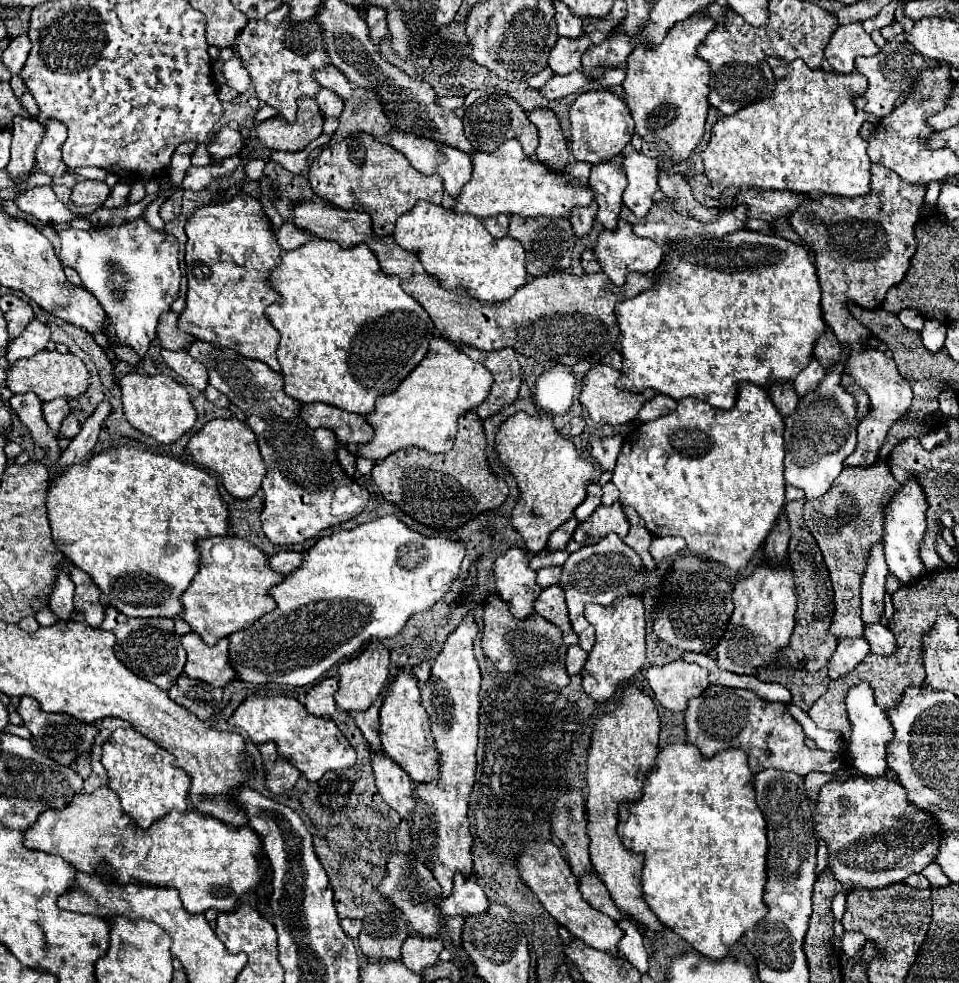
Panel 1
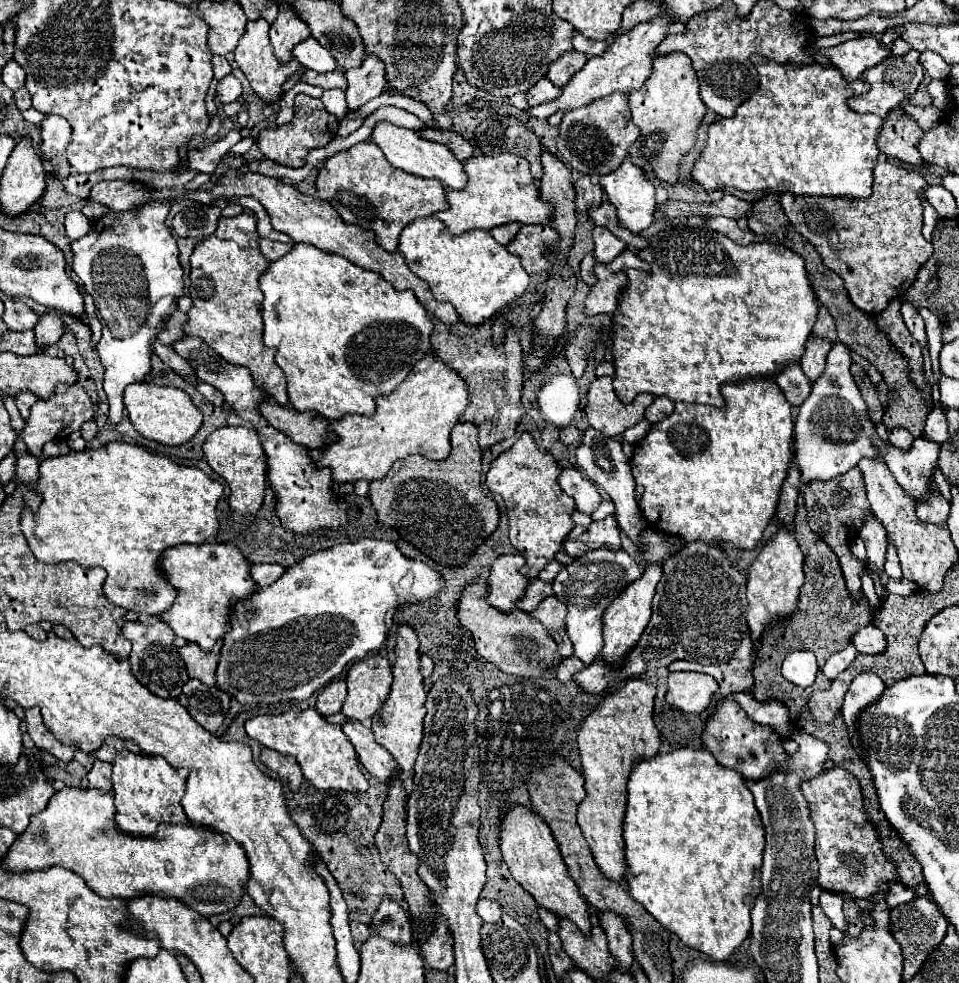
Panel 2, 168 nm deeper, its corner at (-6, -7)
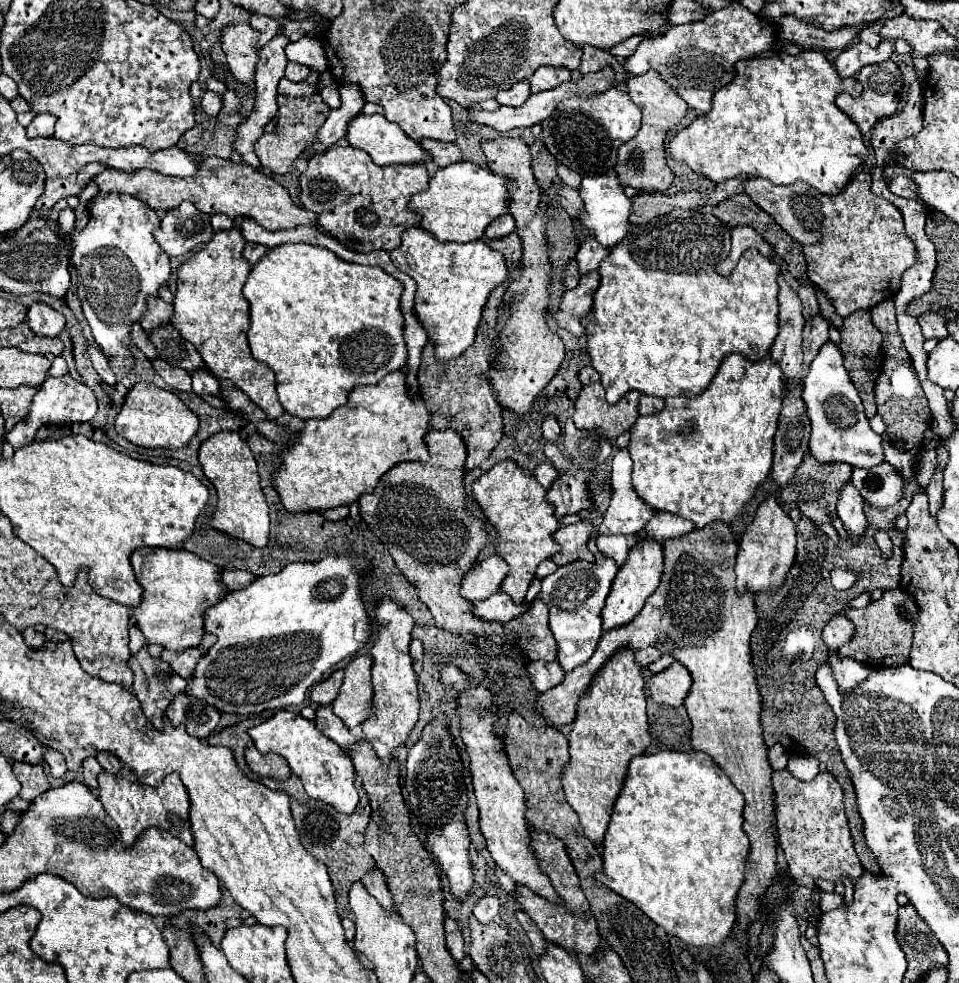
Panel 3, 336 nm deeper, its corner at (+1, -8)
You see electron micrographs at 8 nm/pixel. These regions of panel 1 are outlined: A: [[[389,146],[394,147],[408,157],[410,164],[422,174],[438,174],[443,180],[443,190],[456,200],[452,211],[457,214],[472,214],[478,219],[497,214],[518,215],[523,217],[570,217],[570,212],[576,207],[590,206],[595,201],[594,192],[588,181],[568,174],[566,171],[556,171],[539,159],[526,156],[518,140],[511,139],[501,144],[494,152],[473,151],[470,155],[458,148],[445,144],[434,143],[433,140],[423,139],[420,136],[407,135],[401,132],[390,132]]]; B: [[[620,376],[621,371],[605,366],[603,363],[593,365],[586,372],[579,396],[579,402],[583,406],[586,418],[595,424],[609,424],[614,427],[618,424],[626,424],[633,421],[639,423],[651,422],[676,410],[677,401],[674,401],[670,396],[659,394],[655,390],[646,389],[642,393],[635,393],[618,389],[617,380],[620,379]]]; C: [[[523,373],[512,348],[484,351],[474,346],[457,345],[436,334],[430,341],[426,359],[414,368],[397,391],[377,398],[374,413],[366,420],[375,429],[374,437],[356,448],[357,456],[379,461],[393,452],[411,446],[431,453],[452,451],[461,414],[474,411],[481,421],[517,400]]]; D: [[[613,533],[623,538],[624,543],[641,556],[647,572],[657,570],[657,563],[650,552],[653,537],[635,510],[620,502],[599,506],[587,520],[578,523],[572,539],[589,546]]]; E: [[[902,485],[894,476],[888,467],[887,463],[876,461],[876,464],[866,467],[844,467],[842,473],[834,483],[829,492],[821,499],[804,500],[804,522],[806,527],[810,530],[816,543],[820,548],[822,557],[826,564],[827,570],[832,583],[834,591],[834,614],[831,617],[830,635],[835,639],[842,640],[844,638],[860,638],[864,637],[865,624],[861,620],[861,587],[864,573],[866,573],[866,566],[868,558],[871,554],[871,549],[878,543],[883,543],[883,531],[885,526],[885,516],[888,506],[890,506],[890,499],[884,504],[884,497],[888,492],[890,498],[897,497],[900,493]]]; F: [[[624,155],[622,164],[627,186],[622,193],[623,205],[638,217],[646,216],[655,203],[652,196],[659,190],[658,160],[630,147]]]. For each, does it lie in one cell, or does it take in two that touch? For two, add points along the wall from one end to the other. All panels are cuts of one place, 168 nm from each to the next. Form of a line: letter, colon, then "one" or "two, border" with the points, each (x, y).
A: two, border (471, 155), (471, 177), (454, 198)
B: two, border (657, 395), (641, 408), (636, 419), (637, 421)
C: two, border (459, 345), (471, 359), (479, 361), (493, 376), (489, 393), (473, 410)
D: two, border (623, 506), (623, 511), (629, 522), (628, 530), (623, 539)
E: one
F: one

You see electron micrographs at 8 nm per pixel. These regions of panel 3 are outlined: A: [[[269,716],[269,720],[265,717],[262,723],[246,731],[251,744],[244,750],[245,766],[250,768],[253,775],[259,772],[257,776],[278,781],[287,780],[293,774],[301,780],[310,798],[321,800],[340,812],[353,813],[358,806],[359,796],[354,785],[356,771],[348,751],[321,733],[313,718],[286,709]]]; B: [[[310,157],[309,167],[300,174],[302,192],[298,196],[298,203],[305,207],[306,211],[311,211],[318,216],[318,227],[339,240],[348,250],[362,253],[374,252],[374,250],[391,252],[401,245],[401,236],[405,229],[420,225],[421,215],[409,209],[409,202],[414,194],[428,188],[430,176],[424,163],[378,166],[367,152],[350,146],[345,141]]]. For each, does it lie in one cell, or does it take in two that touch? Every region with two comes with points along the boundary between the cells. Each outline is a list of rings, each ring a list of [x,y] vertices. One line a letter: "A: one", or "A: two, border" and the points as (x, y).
A: two, border (251, 744), (263, 754), (270, 752), (278, 754), (286, 762), (292, 773)
B: one

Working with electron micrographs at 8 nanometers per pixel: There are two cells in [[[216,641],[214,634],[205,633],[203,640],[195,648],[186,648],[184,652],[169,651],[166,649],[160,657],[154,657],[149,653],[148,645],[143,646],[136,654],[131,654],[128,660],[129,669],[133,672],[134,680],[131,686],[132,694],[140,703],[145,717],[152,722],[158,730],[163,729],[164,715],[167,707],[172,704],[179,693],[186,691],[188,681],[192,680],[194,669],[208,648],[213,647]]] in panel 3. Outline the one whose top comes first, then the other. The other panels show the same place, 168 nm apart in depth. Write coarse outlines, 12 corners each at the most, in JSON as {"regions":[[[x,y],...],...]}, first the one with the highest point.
{"regions":[[[205,633],[195,648],[184,652],[166,649],[160,658],[178,676],[190,681],[194,669],[216,641]],[[149,653],[131,654],[130,689],[155,728],[188,681]]]}

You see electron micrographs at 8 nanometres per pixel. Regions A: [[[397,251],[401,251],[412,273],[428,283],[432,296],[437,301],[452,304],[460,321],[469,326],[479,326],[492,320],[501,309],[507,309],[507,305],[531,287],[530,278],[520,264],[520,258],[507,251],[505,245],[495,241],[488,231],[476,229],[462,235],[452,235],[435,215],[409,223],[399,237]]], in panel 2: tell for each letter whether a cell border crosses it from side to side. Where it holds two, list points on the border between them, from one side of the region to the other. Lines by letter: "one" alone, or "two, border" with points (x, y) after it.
A: one

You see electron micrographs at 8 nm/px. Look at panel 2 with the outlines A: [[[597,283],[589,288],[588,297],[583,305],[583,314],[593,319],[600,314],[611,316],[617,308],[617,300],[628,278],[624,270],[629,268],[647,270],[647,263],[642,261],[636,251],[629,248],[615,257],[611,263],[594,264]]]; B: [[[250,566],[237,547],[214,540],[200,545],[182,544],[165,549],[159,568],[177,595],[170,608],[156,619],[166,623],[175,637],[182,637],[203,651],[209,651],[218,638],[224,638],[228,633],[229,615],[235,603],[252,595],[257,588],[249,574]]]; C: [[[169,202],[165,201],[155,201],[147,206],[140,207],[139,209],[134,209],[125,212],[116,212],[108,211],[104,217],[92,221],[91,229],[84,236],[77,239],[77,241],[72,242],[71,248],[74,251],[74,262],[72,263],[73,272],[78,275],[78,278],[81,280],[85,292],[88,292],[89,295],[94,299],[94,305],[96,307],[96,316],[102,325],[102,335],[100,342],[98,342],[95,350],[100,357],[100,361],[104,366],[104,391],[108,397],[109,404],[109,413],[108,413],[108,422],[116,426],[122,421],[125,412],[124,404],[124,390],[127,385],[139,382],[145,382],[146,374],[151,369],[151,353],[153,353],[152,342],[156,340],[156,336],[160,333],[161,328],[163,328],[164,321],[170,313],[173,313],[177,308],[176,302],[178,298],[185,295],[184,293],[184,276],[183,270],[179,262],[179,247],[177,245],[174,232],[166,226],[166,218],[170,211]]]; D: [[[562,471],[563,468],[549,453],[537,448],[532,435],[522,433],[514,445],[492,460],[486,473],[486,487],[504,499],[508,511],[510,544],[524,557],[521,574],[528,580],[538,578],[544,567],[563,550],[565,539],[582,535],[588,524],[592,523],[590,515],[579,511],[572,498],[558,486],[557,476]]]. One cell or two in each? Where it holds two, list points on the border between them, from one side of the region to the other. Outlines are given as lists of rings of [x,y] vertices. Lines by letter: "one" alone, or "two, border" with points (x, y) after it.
A: one
B: one
C: one
D: two, border (575, 507), (570, 514), (573, 527), (567, 537)

